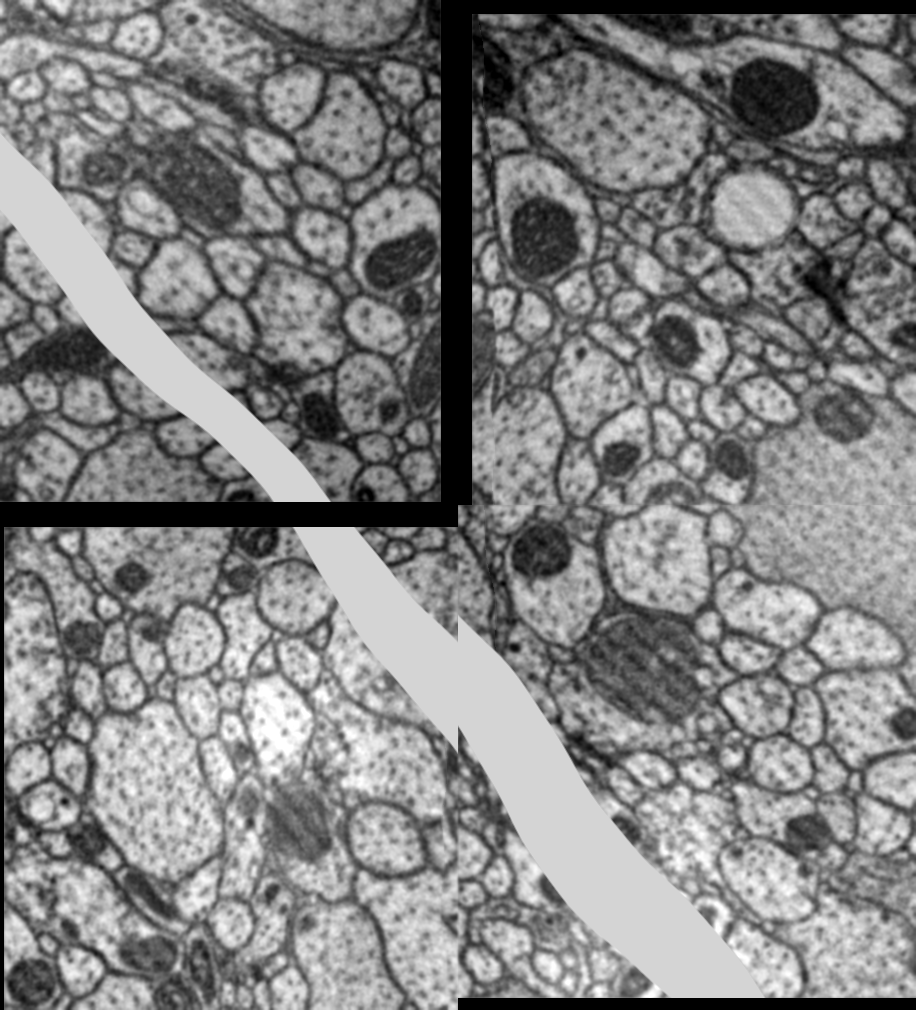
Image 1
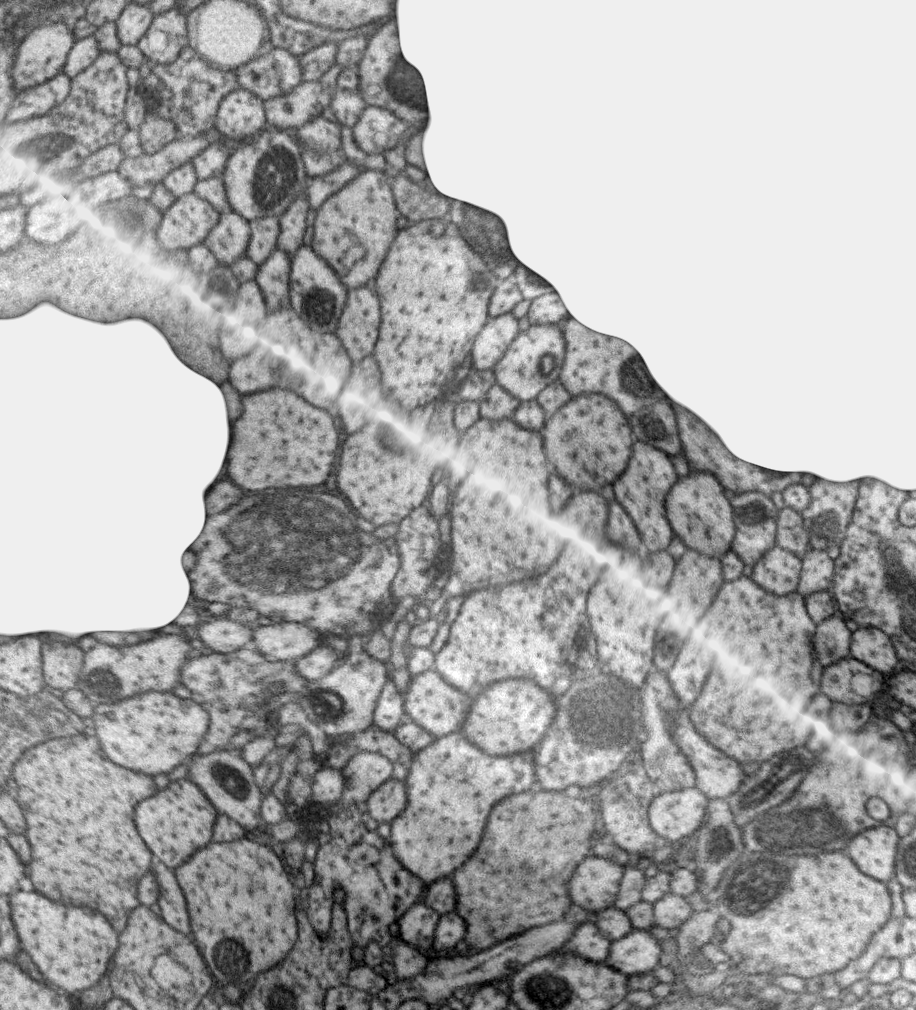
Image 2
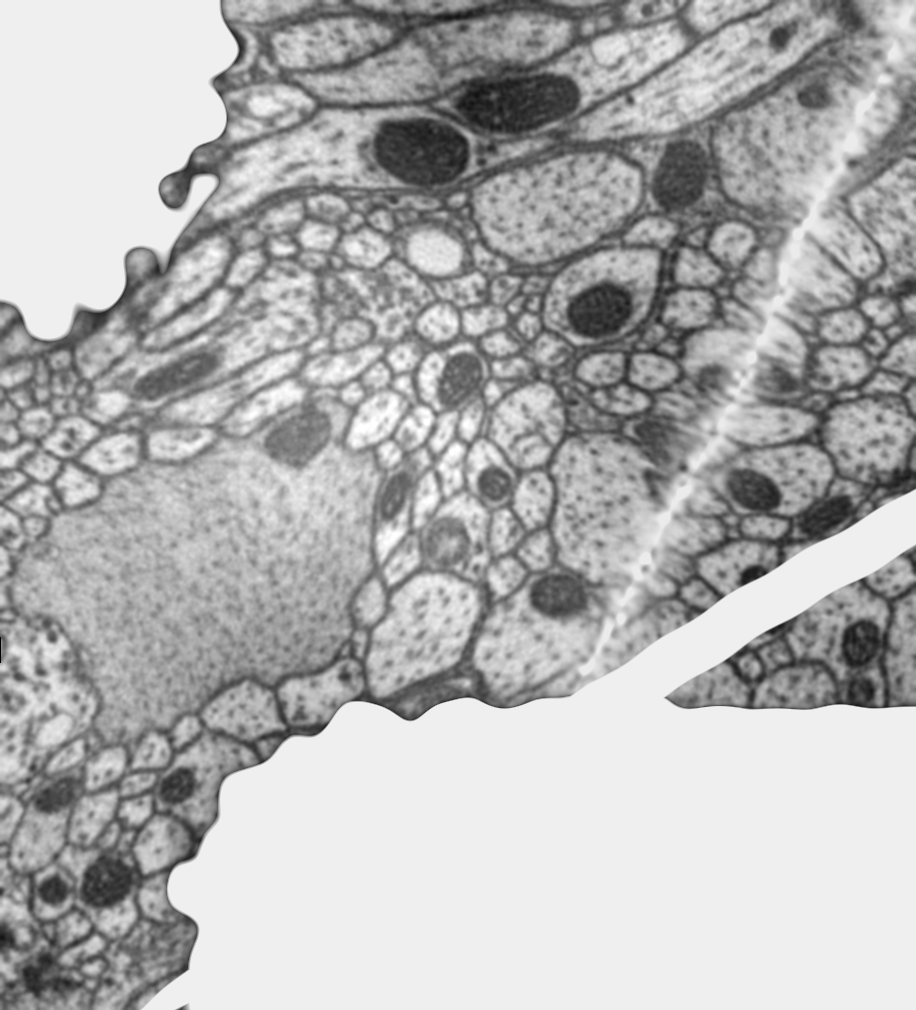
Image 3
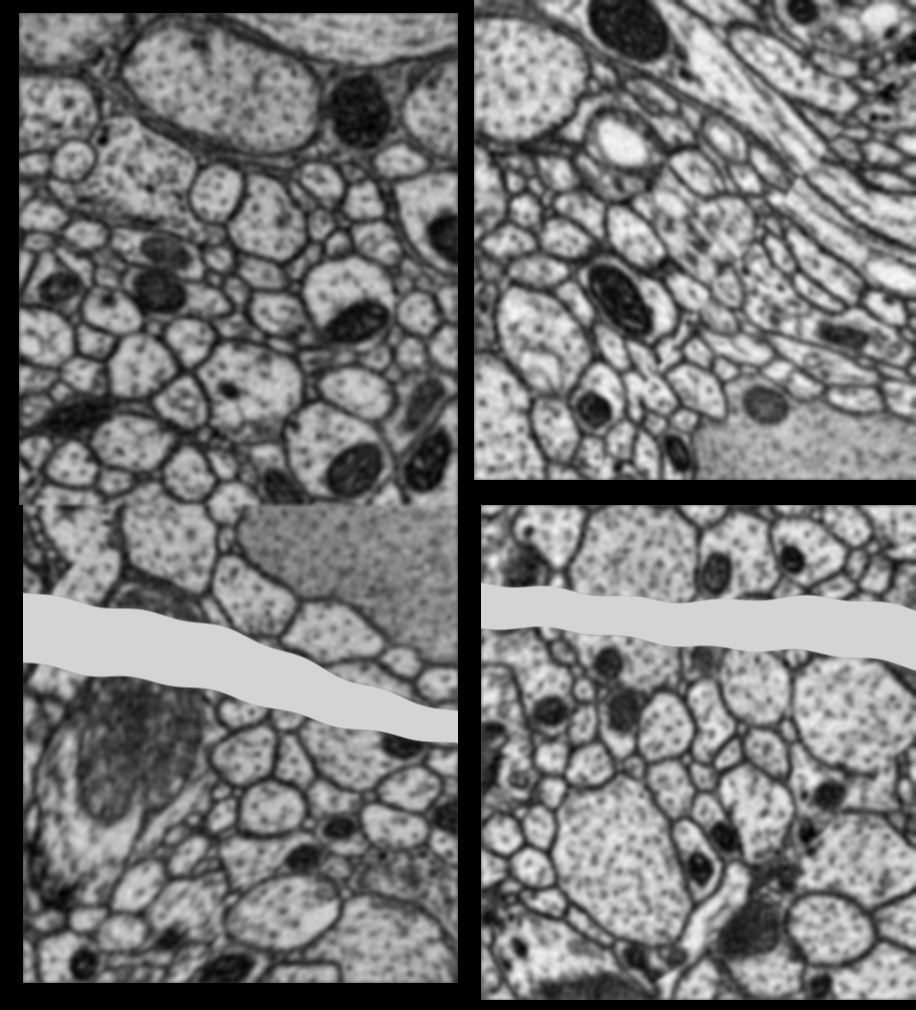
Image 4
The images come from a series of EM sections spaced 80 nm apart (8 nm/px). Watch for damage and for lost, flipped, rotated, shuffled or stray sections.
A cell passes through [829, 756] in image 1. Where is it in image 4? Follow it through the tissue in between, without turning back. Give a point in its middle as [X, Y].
[324, 801]

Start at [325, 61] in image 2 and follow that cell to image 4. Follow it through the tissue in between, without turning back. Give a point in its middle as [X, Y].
[555, 172]

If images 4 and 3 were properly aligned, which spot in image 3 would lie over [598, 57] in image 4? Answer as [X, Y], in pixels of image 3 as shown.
[455, 192]

